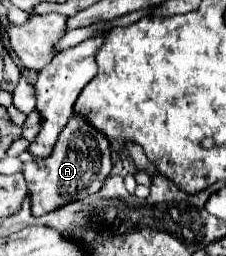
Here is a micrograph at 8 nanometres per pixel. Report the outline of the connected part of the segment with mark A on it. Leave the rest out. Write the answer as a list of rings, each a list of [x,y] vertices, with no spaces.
[[[72,114],[64,130],[60,132],[52,154],[36,162],[24,164],[22,174],[32,194],[32,214],[42,216],[60,204],[68,204],[98,192],[110,170],[112,158],[108,138],[104,138],[104,134],[100,134],[100,130],[96,130],[88,120],[82,120],[78,114]]]

